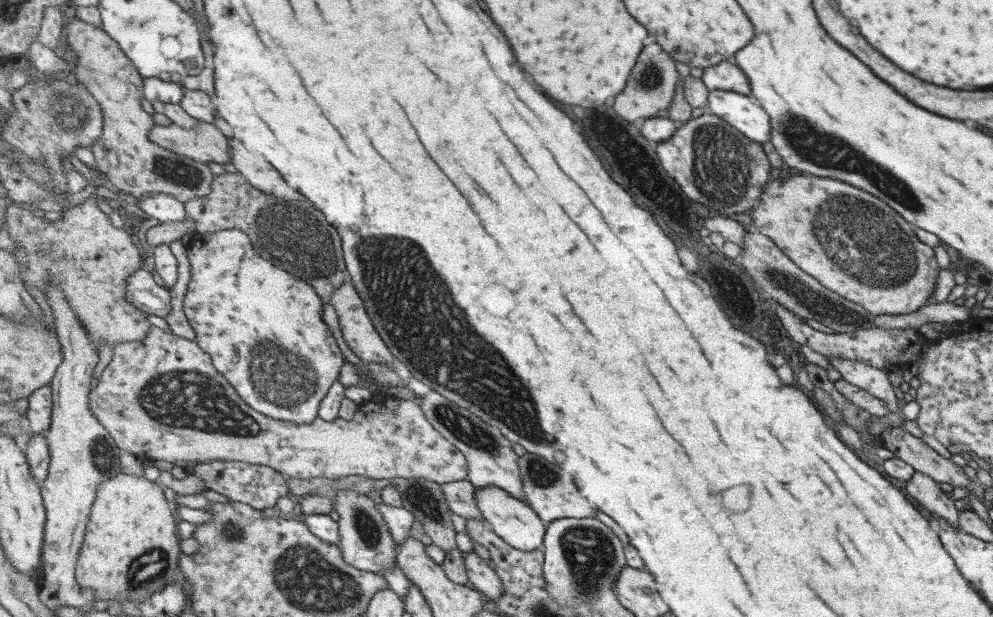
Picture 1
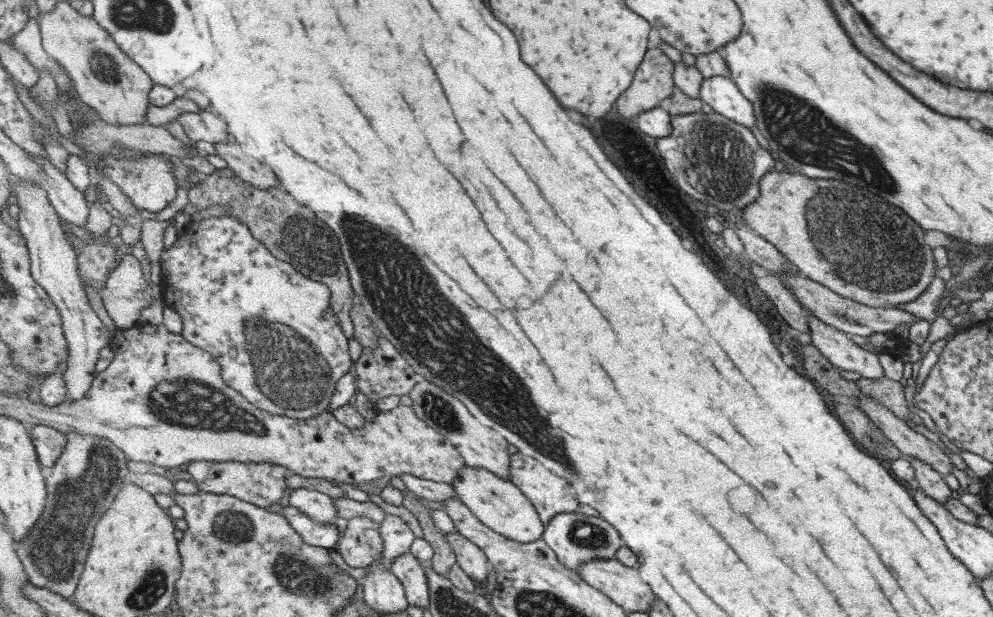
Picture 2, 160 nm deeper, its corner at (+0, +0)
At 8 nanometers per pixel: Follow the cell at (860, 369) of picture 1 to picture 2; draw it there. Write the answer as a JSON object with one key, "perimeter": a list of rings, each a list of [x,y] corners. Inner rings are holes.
{"perimeter":[[[811,314],[806,317],[806,324],[811,344],[839,370],[858,372],[860,378],[869,380],[877,380],[883,375],[877,355],[858,347],[844,332],[822,323]]]}

